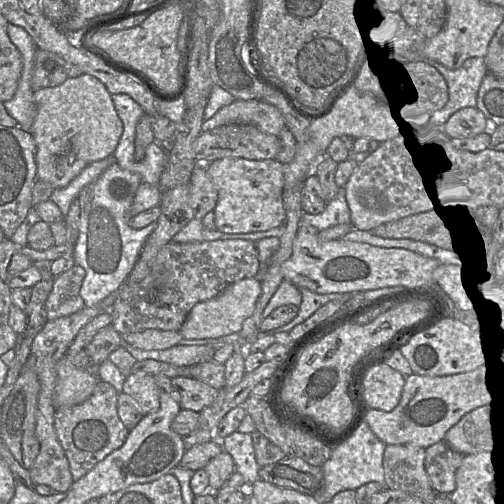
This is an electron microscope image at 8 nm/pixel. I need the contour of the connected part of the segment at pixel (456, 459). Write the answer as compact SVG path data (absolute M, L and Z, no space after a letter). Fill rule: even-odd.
M444 441L425 449L425 468L434 491L450 495L456 489L455 475L463 455L452 450Z

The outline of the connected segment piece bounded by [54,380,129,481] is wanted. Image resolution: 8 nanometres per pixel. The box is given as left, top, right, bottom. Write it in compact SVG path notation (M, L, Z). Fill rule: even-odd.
M100 380L83 403L56 409L55 431L69 461L74 481L85 476L98 462L125 443L129 430L117 412L118 394L111 384Z

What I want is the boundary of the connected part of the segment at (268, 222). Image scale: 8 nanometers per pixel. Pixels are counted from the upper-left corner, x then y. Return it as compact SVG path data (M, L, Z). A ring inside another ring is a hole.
M225 157L210 162L207 173L218 191L218 201L214 209L217 230L227 234L240 234L281 226L285 218L282 200L284 164L276 159Z

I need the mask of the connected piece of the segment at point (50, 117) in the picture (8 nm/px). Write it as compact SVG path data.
M83 73L61 85L35 91L34 100L37 114L30 133L36 143L37 179L50 183L54 189L63 188L91 163L113 155L123 133L123 123L114 107L112 95L97 78Z

